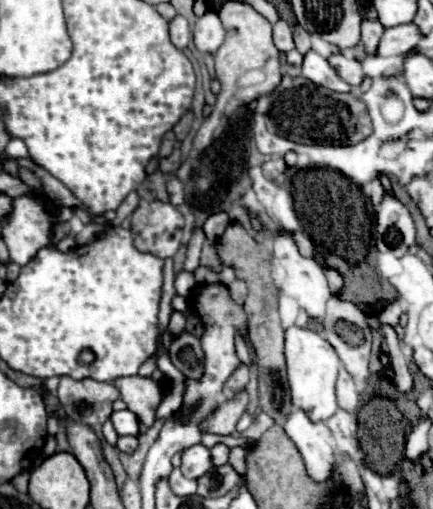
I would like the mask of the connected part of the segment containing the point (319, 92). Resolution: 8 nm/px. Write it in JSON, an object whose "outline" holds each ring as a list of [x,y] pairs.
{"outline":[[[284,76],[280,86],[270,94],[272,108],[266,114],[268,130],[300,144],[322,146],[354,146],[372,134],[372,120],[366,104],[352,94],[338,94],[328,88],[316,86],[308,78]]]}

